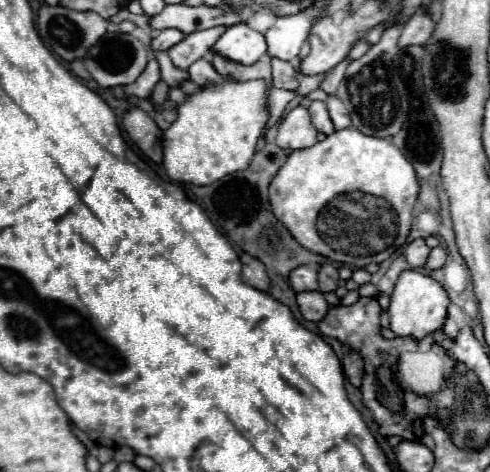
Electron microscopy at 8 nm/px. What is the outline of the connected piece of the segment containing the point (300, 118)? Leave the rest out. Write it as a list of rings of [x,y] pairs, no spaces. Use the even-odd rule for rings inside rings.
[[[297,106],[293,108],[281,122],[277,130],[277,146],[293,152],[301,148],[309,148],[317,142],[317,130],[311,124],[311,116],[307,108]]]

